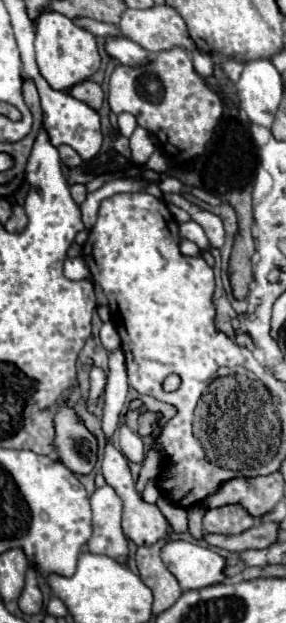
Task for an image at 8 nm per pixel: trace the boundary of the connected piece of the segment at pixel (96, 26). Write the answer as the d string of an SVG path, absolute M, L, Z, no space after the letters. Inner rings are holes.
M75 17L73 23L77 23L80 28L97 37L105 38L121 35L115 25L107 25L107 23L101 23L101 21L95 21L95 19L89 19L89 17Z

